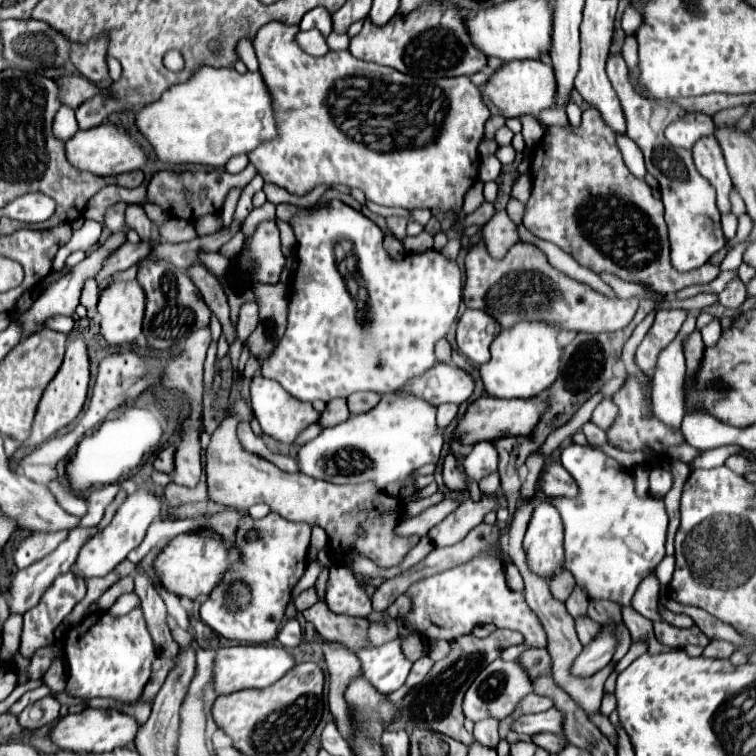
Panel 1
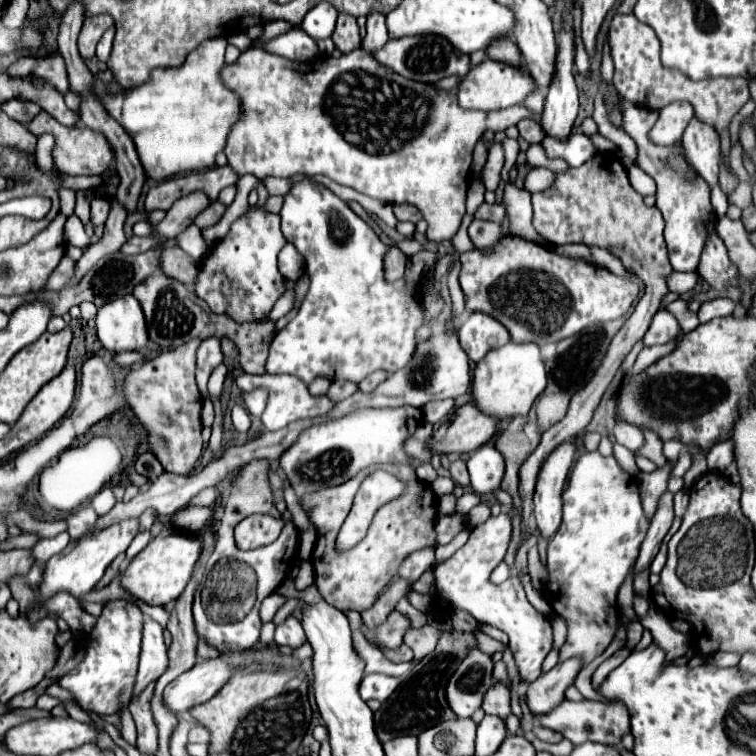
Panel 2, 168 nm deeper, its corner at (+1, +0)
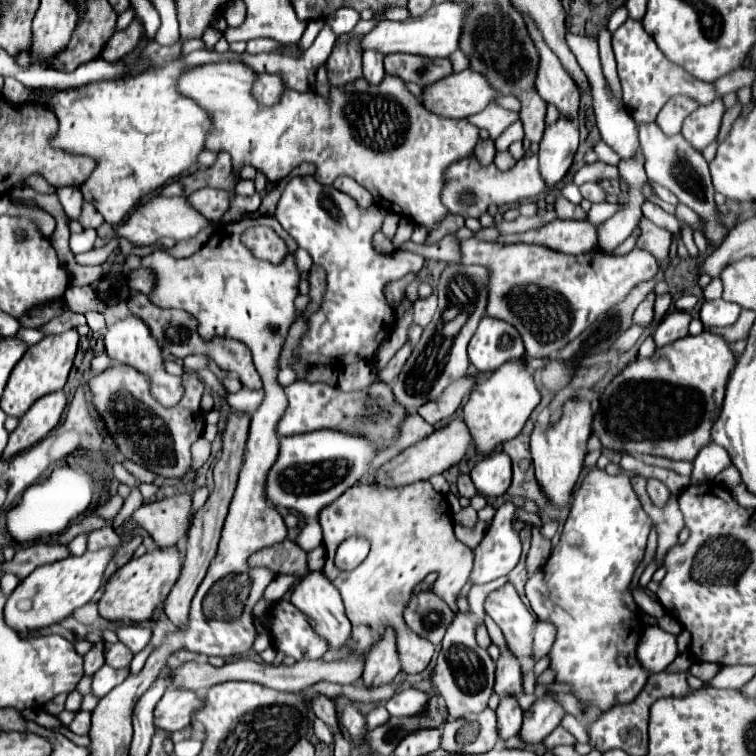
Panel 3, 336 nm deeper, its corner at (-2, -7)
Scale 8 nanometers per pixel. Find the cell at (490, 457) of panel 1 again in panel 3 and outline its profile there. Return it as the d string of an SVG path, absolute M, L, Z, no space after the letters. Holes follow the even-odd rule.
M494 452L482 458L470 472L470 478L480 494L502 496L512 482L512 462L506 452Z

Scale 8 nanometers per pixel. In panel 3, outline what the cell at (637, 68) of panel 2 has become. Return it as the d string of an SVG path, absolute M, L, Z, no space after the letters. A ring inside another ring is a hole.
M628 18L614 34L612 34L612 50L618 64L618 78L622 84L622 102L624 108L630 112L630 116L636 122L642 120L656 120L660 108L666 104L670 96L684 94L700 104L710 104L718 94L714 92L714 86L708 82L702 82L694 76L690 76L686 70L682 70L678 64L672 64L662 50L654 44L654 38L644 30L642 22Z

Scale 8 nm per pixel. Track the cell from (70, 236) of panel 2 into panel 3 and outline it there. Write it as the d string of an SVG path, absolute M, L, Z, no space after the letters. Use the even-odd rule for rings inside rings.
M94 228L82 230L80 234L72 234L70 236L70 250L74 254L88 252L88 250L92 250L94 240L96 240L96 230Z

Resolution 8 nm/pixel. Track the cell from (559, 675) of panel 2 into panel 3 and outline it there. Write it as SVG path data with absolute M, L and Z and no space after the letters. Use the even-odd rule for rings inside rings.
M536 700L526 712L524 722L518 732L520 740L534 746L540 744L564 718L564 708L554 700Z

